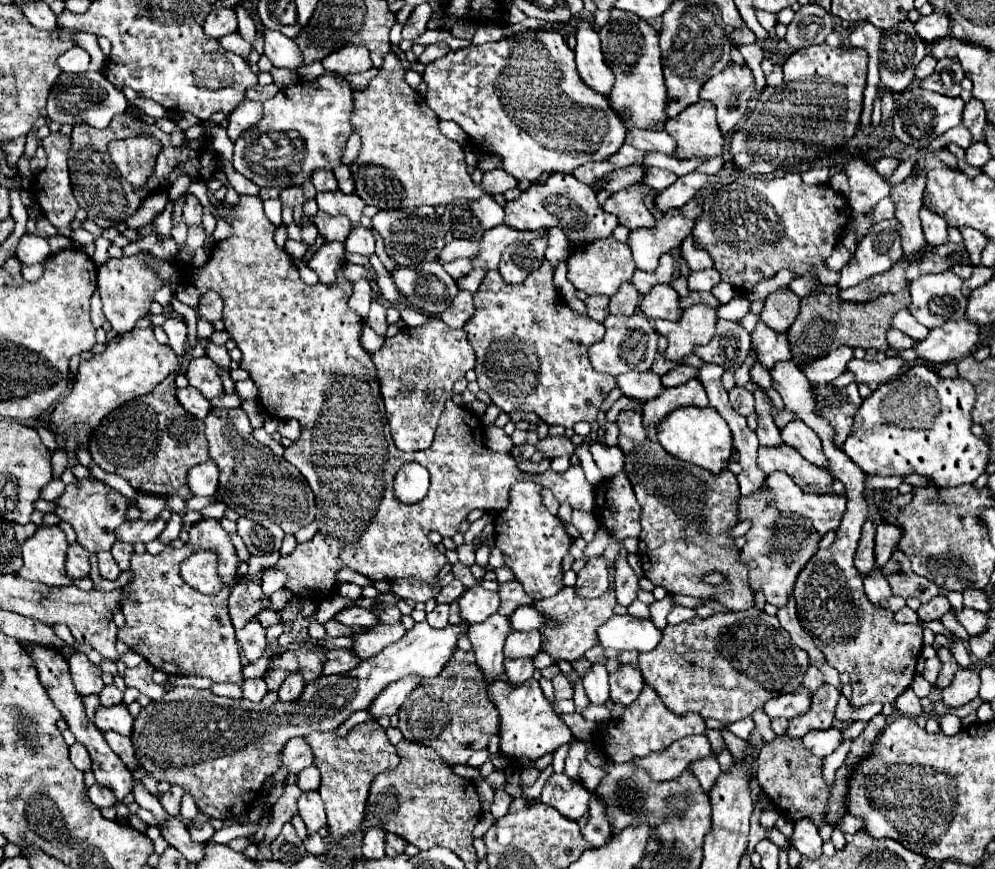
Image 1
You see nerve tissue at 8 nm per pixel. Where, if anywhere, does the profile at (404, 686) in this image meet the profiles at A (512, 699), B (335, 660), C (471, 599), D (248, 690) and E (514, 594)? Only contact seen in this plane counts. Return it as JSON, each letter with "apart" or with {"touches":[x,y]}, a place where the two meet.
{"A":"apart","B":"apart","C":"apart","D":"apart","E":"apart"}

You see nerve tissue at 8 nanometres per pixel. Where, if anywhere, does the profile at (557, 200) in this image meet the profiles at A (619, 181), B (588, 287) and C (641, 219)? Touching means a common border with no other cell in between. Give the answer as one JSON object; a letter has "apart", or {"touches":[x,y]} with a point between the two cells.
{"A":{"touches":[598,202]},"B":{"touches":[592,242]},"C":{"touches":[611,214]}}

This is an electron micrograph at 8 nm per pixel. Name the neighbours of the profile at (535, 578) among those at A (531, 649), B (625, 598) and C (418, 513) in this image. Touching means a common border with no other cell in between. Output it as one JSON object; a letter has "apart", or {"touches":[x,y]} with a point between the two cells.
{"A":"apart","B":"apart","C":{"touches":[509,496]}}

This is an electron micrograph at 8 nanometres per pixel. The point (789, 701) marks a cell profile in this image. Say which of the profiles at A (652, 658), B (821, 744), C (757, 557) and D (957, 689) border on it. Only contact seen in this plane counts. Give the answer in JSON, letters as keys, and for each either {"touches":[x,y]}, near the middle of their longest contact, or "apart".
{"A":{"touches":[781,694]},"B":"apart","C":"apart","D":"apart"}

